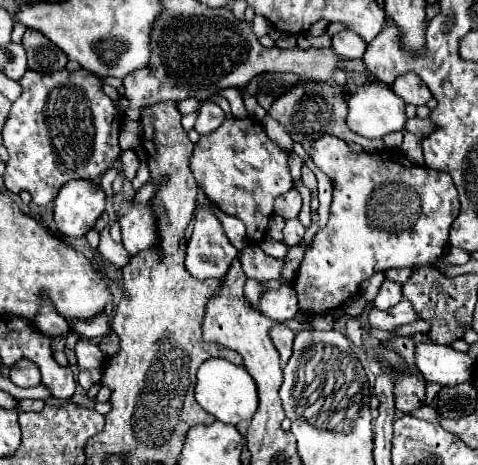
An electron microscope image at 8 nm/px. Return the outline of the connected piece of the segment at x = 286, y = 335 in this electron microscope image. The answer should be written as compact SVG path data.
M277 325L271 329L271 339L281 355L281 365L287 365L289 357L291 357L291 349L293 349L293 339L295 333L291 329L287 329L285 325Z

